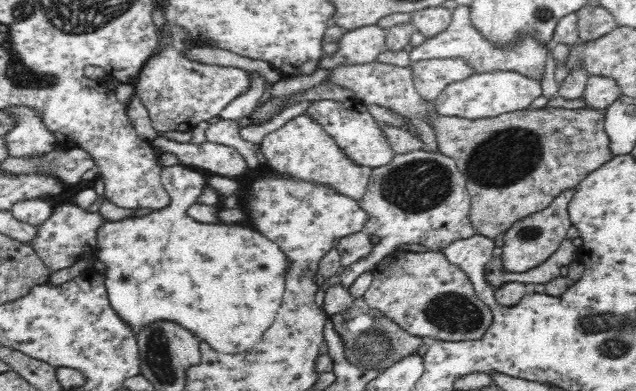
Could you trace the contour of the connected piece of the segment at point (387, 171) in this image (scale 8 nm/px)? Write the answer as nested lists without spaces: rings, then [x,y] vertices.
[[[424,150],[404,155],[396,153],[390,164],[374,168],[368,190],[357,203],[368,215],[363,230],[380,240],[365,257],[345,268],[340,283],[347,289],[360,275],[371,272],[388,255],[395,253],[398,246],[419,244],[438,252],[456,240],[476,235],[466,186],[466,177],[458,170],[456,161],[442,153]]]

